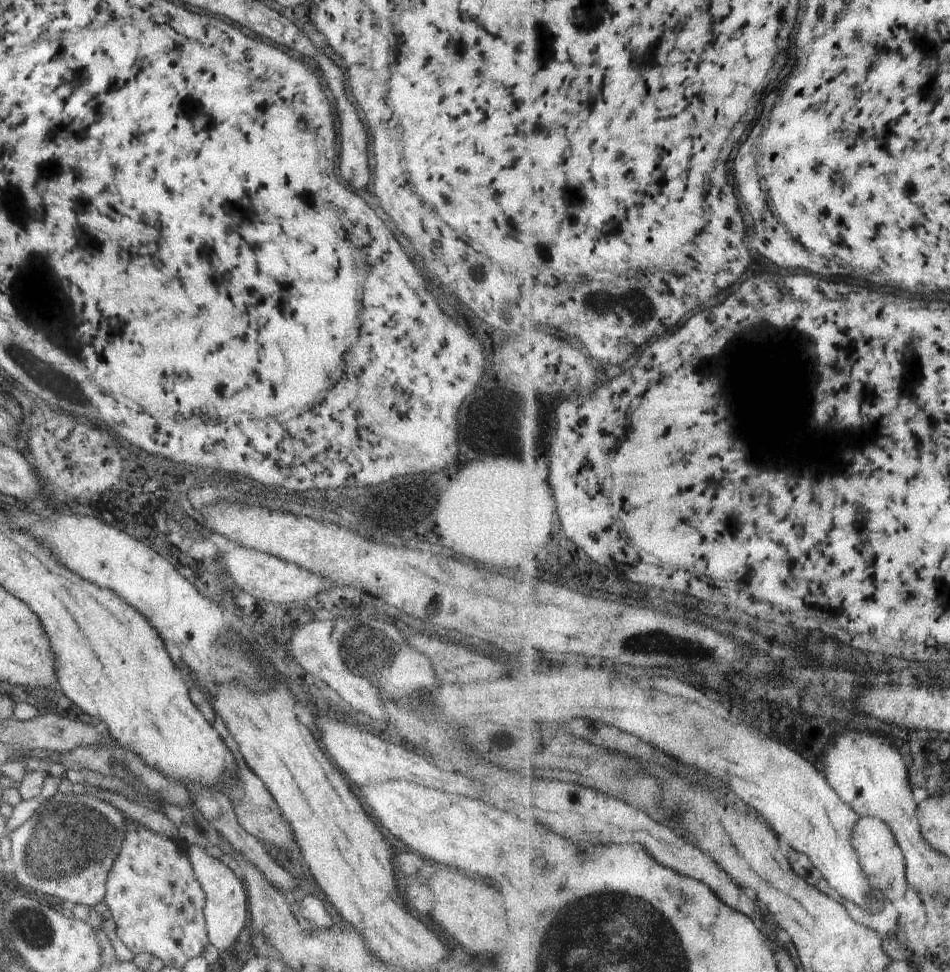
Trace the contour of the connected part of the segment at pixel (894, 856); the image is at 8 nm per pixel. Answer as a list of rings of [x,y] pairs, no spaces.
[[[861,817],[855,830],[854,846],[859,852],[862,866],[869,876],[870,882],[882,890],[893,903],[909,894],[909,868],[903,848],[892,827],[878,817]]]

